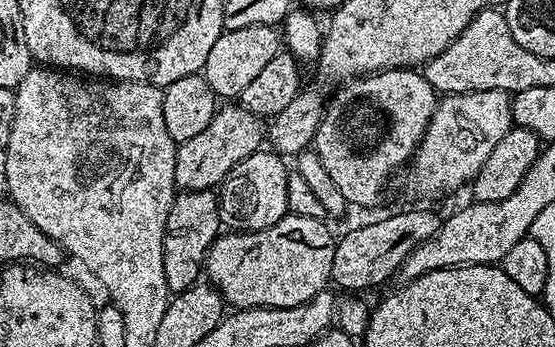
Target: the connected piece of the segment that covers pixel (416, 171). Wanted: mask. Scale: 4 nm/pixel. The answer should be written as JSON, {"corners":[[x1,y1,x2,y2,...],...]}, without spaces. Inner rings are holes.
{"corners":[[473,90,470,94,445,94,435,103,435,111,425,128,419,148,406,167,407,182,419,198,439,198,442,194,451,194,458,186,466,187,475,173,485,164,489,152,509,132,511,120,512,95,505,90]]}

